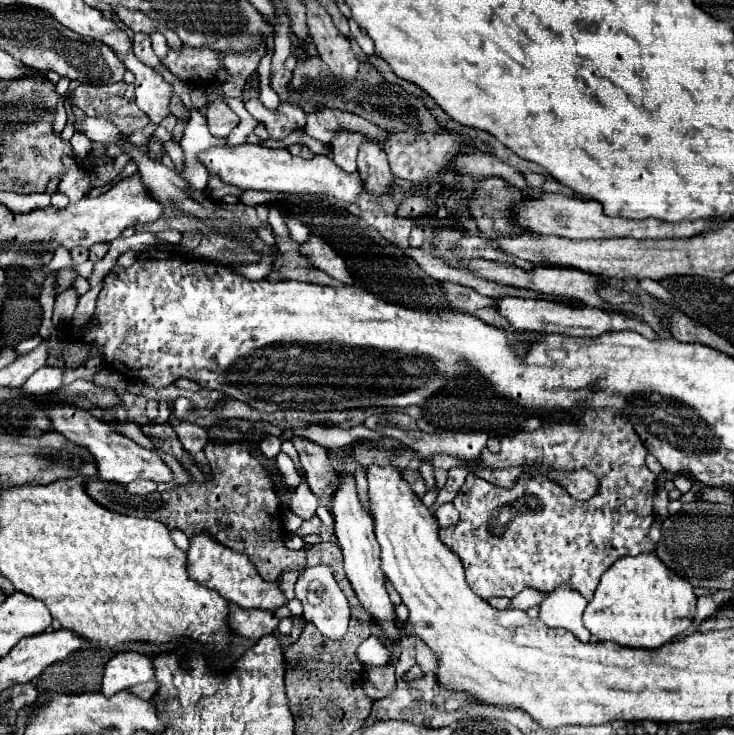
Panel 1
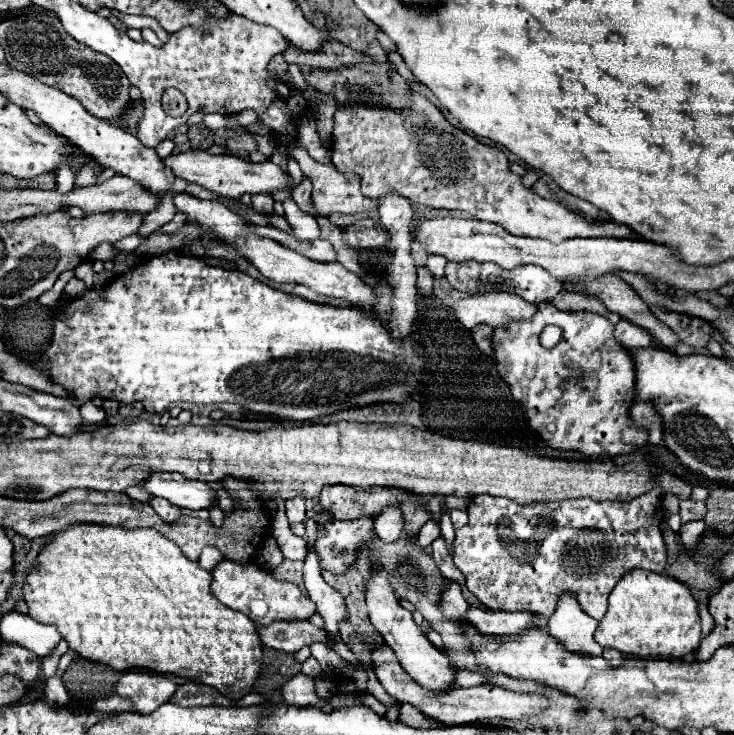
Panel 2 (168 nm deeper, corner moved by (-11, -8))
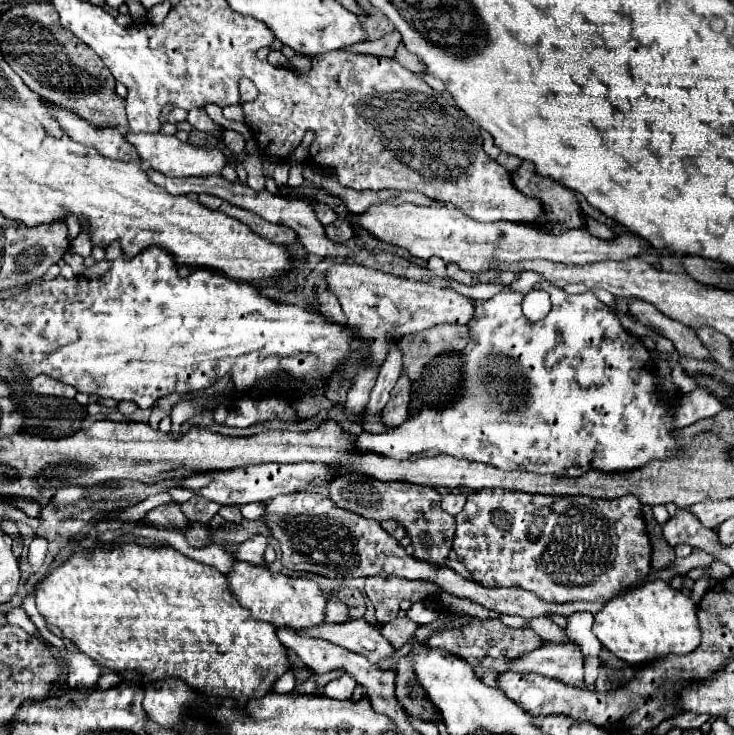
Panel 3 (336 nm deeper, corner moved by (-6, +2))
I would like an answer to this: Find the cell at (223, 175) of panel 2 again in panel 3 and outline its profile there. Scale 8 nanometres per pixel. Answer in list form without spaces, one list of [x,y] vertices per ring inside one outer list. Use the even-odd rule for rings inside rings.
[[[127,133],[127,141],[131,141],[139,153],[139,157],[153,169],[161,171],[167,177],[221,177],[223,169],[229,165],[229,159],[219,149],[197,147],[191,143],[179,141],[175,135],[163,133]]]

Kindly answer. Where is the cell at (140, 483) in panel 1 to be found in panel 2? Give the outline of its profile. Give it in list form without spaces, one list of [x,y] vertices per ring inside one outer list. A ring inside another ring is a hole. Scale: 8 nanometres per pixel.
[[[152,497],[150,505],[152,505],[152,509],[158,513],[158,517],[160,517],[164,523],[176,523],[176,519],[180,519],[180,517],[182,517],[180,509],[178,509],[176,505],[168,503],[166,499],[160,499],[160,497]]]

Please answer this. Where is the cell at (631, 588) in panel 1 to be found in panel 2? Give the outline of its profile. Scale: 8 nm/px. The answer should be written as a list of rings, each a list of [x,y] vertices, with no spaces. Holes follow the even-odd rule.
[[[636,569],[620,579],[610,595],[608,613],[594,633],[596,643],[602,647],[612,647],[638,659],[684,657],[698,649],[700,637],[700,617],[690,589],[668,575],[658,575],[644,569]]]

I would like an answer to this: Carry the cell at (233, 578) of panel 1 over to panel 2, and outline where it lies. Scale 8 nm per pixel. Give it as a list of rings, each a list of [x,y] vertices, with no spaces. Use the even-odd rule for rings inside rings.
[[[222,561],[212,571],[212,593],[216,599],[236,611],[242,611],[258,625],[268,625],[272,621],[306,621],[316,613],[312,601],[300,591],[300,587],[292,581],[278,581],[272,573],[260,569],[254,563],[236,563],[236,561]]]

